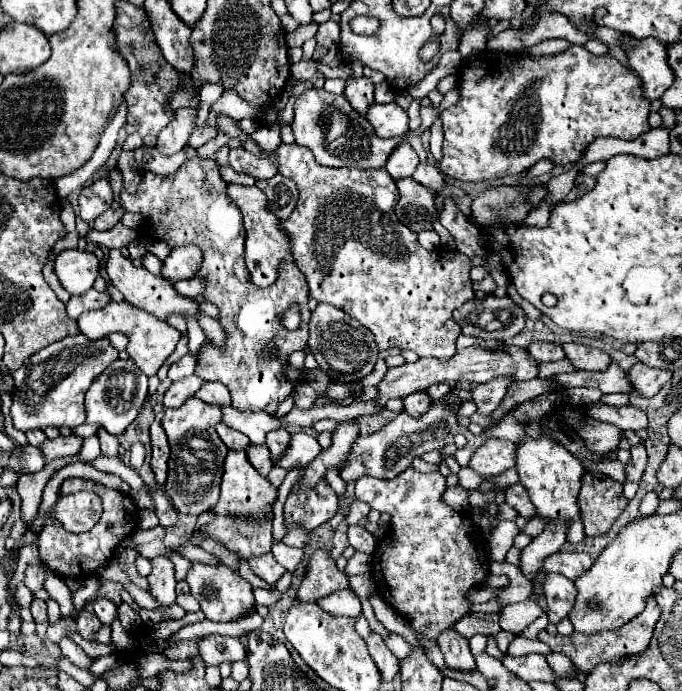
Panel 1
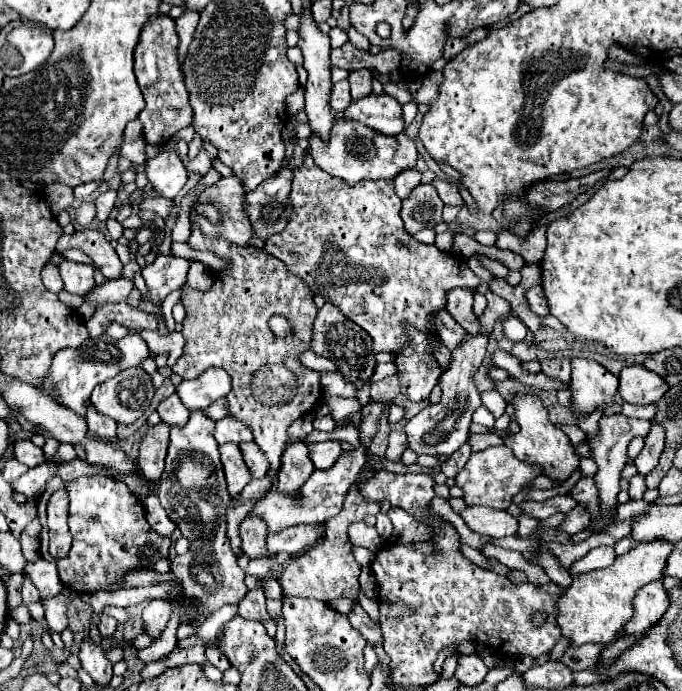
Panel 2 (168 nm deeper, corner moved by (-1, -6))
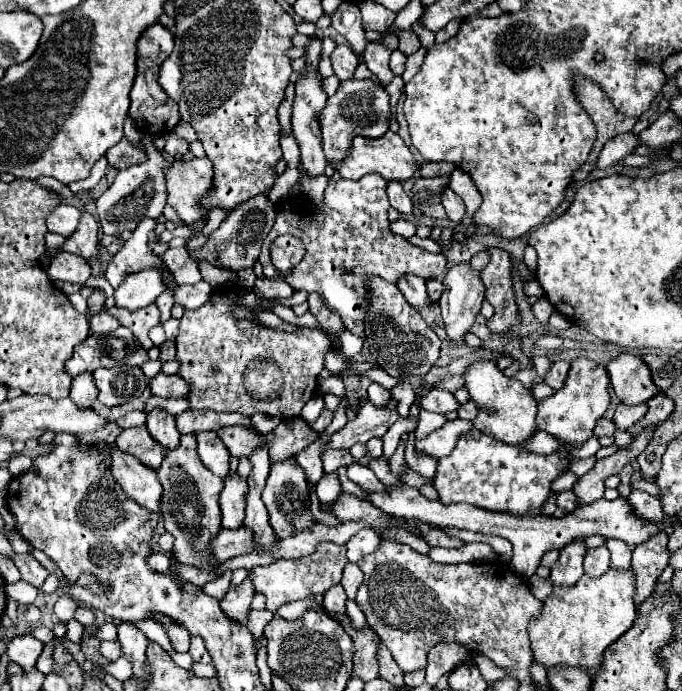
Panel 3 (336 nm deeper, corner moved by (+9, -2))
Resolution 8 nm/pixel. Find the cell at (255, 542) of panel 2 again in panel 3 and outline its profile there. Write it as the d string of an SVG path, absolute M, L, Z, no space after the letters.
M237 473L225 477L225 487L221 491L221 511L223 511L223 527L225 529L241 529L245 519L245 497L247 497L247 481Z

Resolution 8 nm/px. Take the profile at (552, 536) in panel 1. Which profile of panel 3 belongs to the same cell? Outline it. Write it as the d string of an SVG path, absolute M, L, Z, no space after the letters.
M645 431L641 435L637 435L633 439L633 445L625 451L625 449L619 449L615 455L607 457L607 459L599 459L597 465L583 477L577 479L577 483L573 485L573 493L577 497L577 505L589 505L597 499L603 497L603 481L613 475L613 473L619 473L627 463L631 463L649 443L649 439L653 437L653 431Z

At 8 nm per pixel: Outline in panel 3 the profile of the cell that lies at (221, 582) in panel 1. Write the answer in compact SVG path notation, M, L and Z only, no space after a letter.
M187 433L181 435L181 443L177 449L167 449L165 451L165 459L161 463L161 467L157 469L157 477L161 481L163 487L163 495L161 495L161 517L165 523L165 529L175 537L175 545L173 545L173 555L181 565L193 565L201 571L205 571L207 575L217 575L217 567L221 565L219 561L215 561L213 553L209 551L213 539L217 537L217 533L221 531L221 505L219 505L219 493L223 489L223 479L217 477L215 473L211 473L203 461L199 459L197 453L197 437L195 433Z

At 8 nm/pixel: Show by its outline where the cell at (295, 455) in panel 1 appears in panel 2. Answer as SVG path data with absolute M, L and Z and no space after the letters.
M325 441L325 443L315 443L309 445L309 457L315 465L315 469L329 469L339 455L343 453L339 441Z

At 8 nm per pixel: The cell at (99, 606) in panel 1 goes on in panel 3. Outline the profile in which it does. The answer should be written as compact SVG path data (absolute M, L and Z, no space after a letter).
M79 607L79 609L75 611L75 619L77 619L83 627L93 627L93 625L95 625L95 615L93 615L93 611L87 609L87 607Z

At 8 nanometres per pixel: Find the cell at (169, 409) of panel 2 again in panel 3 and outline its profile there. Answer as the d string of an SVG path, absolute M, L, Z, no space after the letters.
M153 409L147 413L147 429L155 441L159 441L165 449L173 449L179 445L179 431L175 425L175 417L165 409Z

